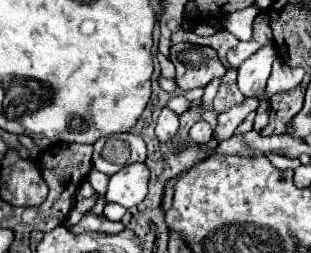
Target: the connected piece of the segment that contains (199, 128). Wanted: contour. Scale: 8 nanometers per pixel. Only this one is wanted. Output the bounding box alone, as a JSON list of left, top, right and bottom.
[190,120,212,144]

